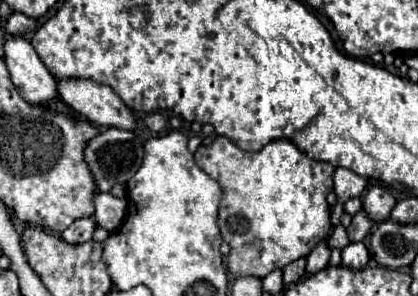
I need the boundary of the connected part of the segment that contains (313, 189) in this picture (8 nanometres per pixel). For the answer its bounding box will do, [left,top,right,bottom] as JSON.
[195,136,335,278]

